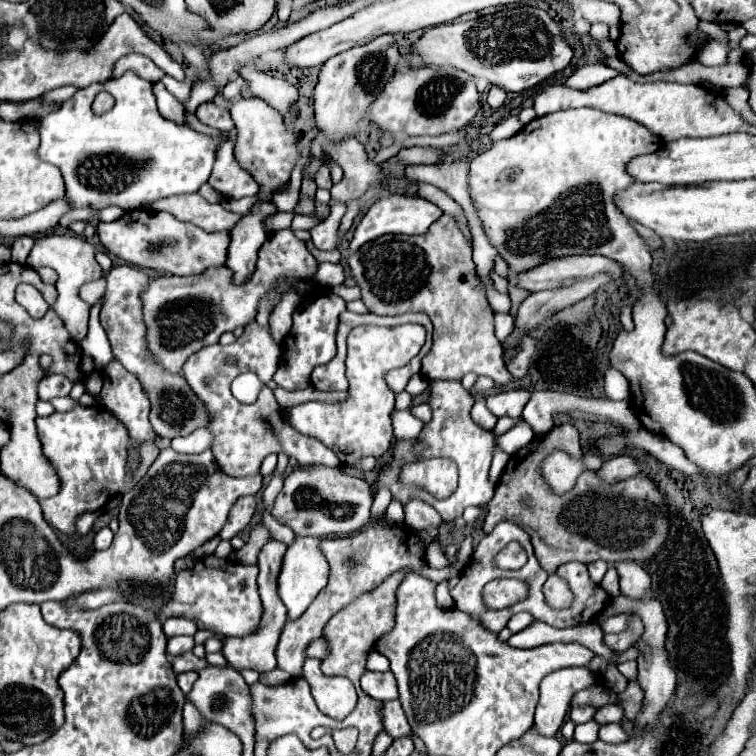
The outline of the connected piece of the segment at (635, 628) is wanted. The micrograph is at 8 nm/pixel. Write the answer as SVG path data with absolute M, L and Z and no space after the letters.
M634 616L634 620L632 620L632 628L628 630L626 636L624 636L624 634L606 634L604 635L603 640L613 651L623 653L632 646L632 642L634 642L634 640L638 638L638 634L642 634L642 632L644 632L644 626L642 626L640 618Z

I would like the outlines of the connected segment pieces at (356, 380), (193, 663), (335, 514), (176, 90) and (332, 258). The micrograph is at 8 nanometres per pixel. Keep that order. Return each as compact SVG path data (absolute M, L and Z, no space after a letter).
M404 324L396 328L376 328L376 326L358 326L348 336L348 358L346 358L346 378L350 382L348 396L342 402L304 402L286 410L290 424L304 436L312 436L324 446L328 446L340 460L340 466L352 466L364 456L382 456L394 444L392 432L392 412L396 410L396 394L386 384L386 372L408 364L422 348L426 330L418 324Z
M184 652L184 654L178 654L170 660L172 664L172 670L174 672L188 672L188 670L198 670L198 668L204 668L208 662L202 658L196 658L192 652Z
M298 468L288 476L288 484L274 502L274 518L292 528L296 536L352 534L369 523L372 503L373 494L362 478L348 476L340 468Z
M165 75L161 82L172 96L176 96L182 104L186 102L186 96L190 94L190 82L178 82L168 75Z
M310 240L306 242L306 248L308 248L310 254L314 254L314 258L318 260L318 264L322 264L322 262L338 264L338 262L340 262L340 252L338 252L338 250L320 250L320 248L316 248Z

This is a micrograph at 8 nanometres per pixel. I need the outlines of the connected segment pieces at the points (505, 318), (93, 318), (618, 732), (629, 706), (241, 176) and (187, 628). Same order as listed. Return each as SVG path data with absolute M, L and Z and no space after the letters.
M494 312L494 334L496 338L502 342L514 328L514 320L510 314L502 314L502 312Z
M94 304L92 310L90 310L90 326L88 326L88 334L84 340L78 342L78 348L82 354L86 356L92 356L94 358L94 364L96 364L96 370L100 372L108 360L112 360L112 352L110 352L110 342L104 334L104 328L98 320L98 312L100 312L100 306Z
M604 724L604 726L600 726L600 734L598 736L602 740L606 740L606 742L612 742L612 744L618 744L618 742L628 738L620 724Z
M630 680L630 682L628 682L626 692L622 692L622 694L620 694L622 708L624 708L624 712L626 712L626 716L628 716L630 720L634 720L634 718L636 718L638 704L642 702L642 698L644 698L644 692L642 692L642 686L638 684L638 680Z
M224 142L222 146L218 146L214 170L208 182L224 198L234 198L234 200L244 196L258 196L260 192L260 186L254 180L254 176L238 164L232 142Z
M166 618L164 622L164 634L170 636L192 636L198 628L194 628L194 624L190 624L190 620L182 620L182 618Z

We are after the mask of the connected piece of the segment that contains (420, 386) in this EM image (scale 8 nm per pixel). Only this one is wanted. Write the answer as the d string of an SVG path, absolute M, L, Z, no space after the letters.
M414 374L414 376L410 378L408 386L406 386L406 392L410 392L412 396L418 396L418 394L422 394L428 386L430 386L430 382L428 382L422 374Z

